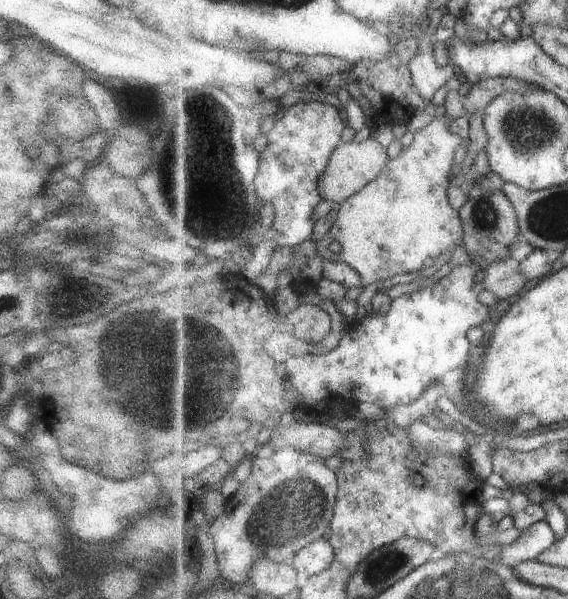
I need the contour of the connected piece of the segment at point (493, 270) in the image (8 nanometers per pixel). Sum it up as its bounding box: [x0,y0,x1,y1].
[480,258,527,299]

